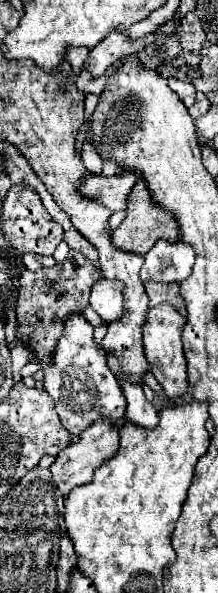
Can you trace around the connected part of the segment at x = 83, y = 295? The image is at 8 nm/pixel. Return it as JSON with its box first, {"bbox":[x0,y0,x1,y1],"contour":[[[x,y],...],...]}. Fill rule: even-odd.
{"bbox":[17,251,101,359],"contour":[[[69,251],[67,261],[61,265],[55,265],[51,269],[39,269],[35,273],[25,271],[25,275],[21,275],[21,289],[17,299],[17,319],[21,325],[17,337],[23,343],[25,337],[29,337],[37,351],[37,359],[55,351],[55,345],[63,331],[65,317],[71,313],[81,313],[89,305],[89,291],[97,279],[101,279],[101,271],[91,261],[87,261],[87,257],[79,251]],[[25,321],[37,323],[35,329],[23,327]],[[39,321],[43,327],[39,325]]]}

